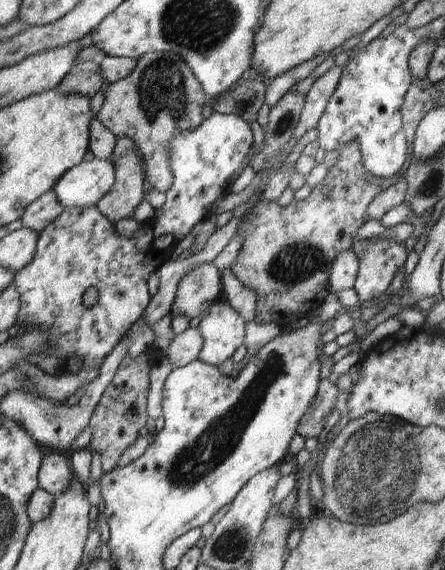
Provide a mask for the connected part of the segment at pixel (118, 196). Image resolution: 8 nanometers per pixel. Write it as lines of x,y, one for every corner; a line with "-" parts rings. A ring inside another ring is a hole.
130,151
122,157
112,153
108,161
116,167
116,181
112,189
96,203
96,207
115,225
120,219
133,217
136,207
144,199
147,184
144,163
137,151

